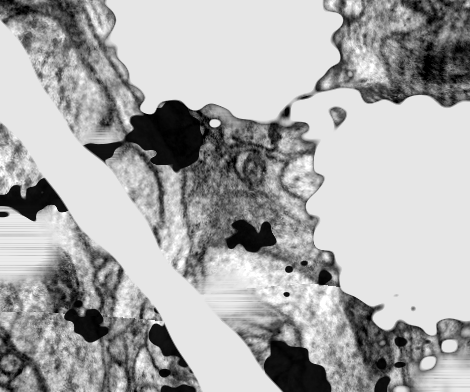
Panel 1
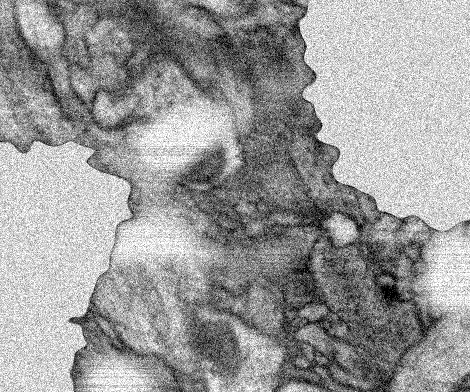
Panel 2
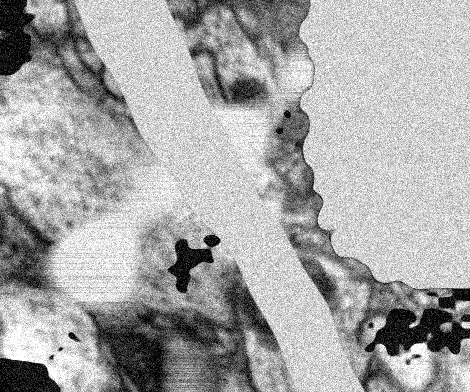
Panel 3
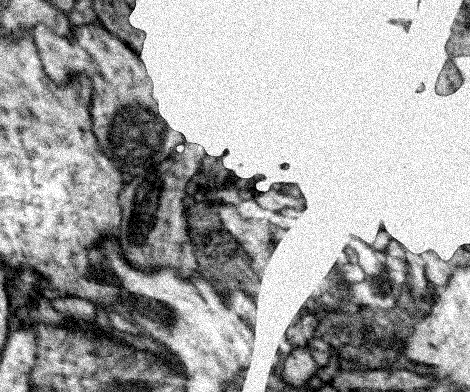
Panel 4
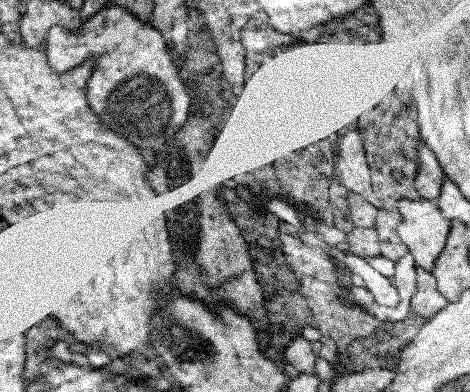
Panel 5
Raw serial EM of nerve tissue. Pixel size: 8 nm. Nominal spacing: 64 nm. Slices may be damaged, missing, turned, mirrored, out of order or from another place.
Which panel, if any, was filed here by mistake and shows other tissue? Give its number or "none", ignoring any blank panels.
1

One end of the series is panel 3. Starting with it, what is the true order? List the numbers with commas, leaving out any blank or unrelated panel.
3, 2, 5, 4

